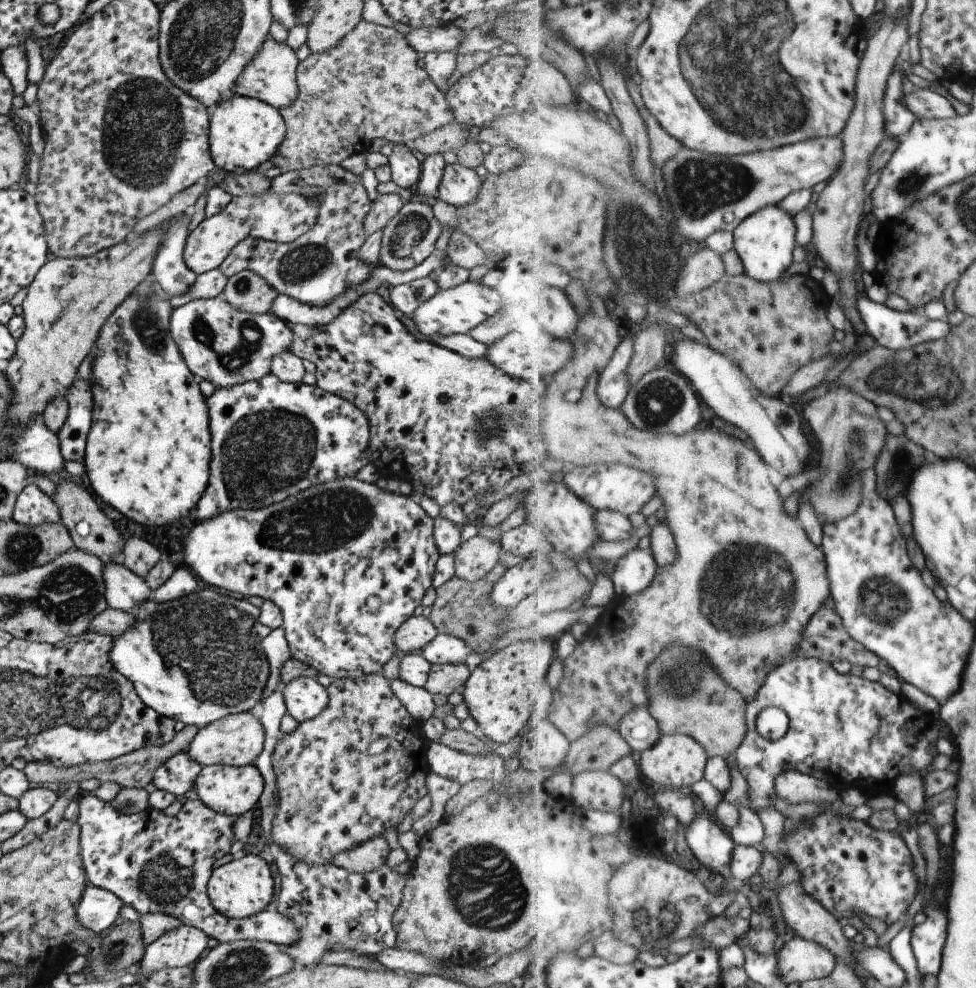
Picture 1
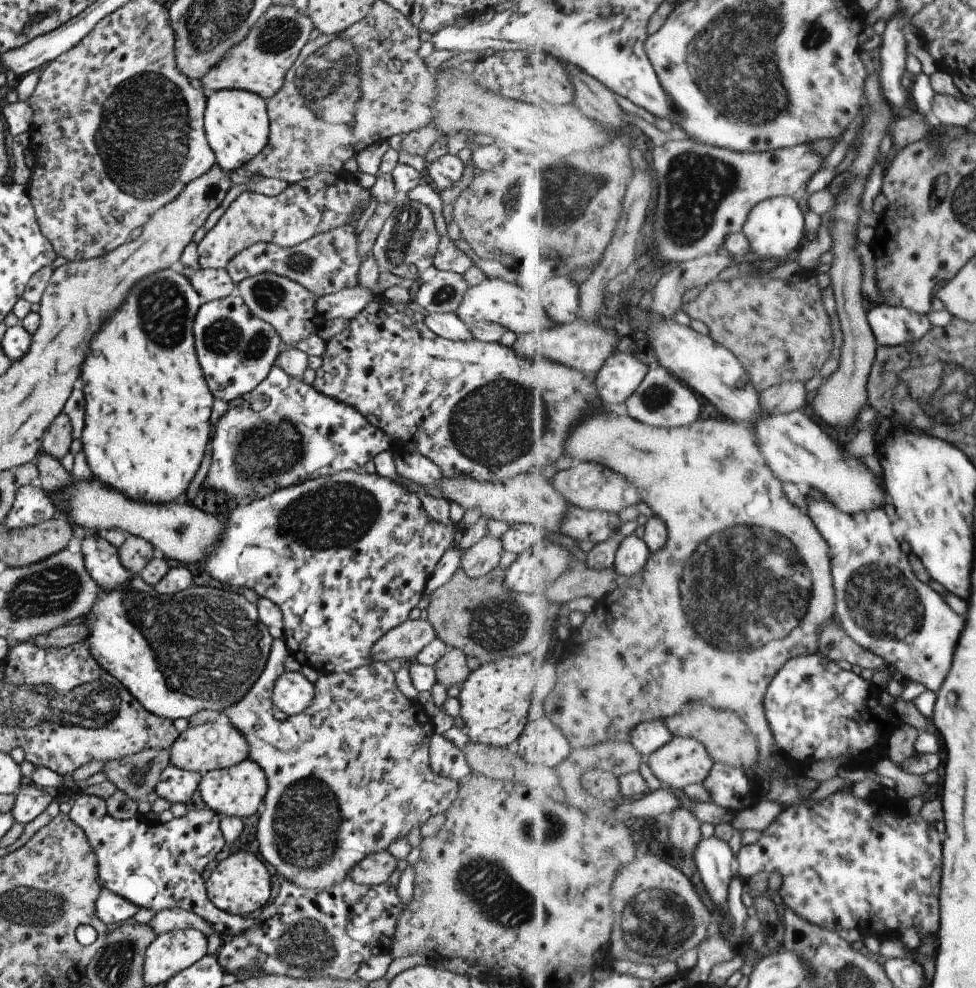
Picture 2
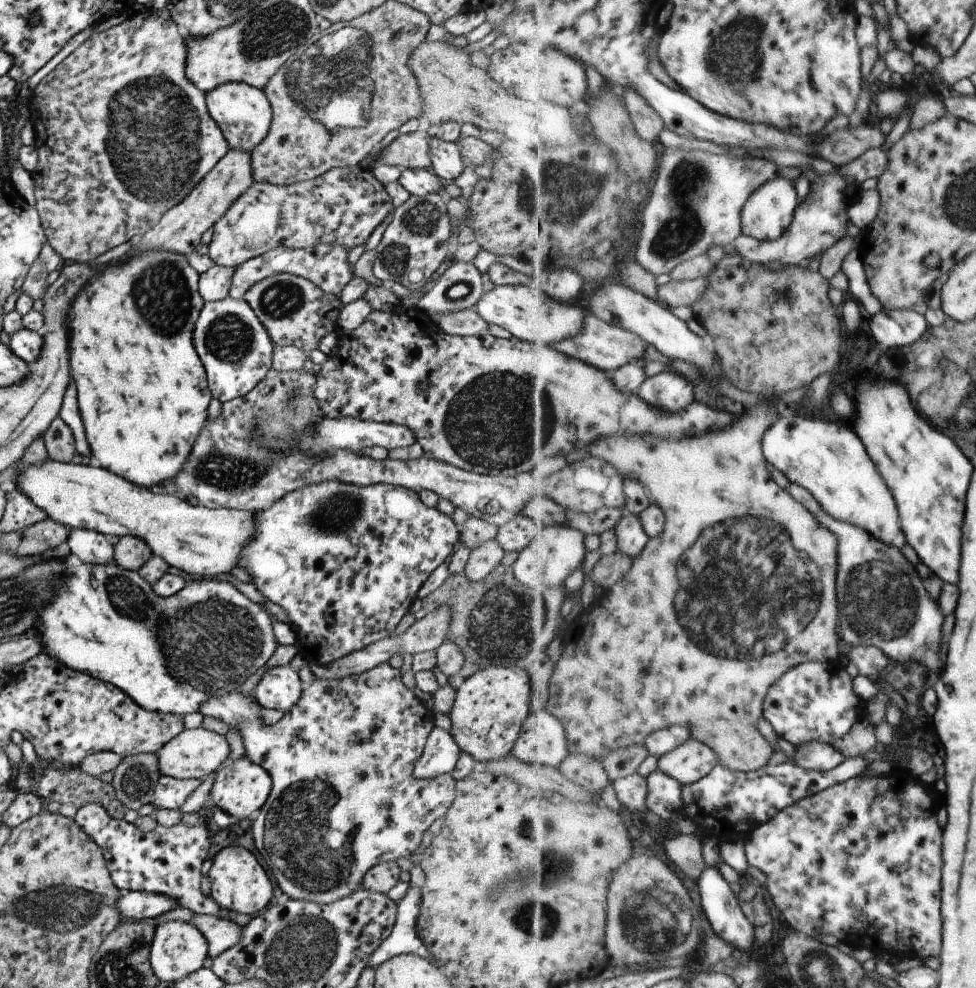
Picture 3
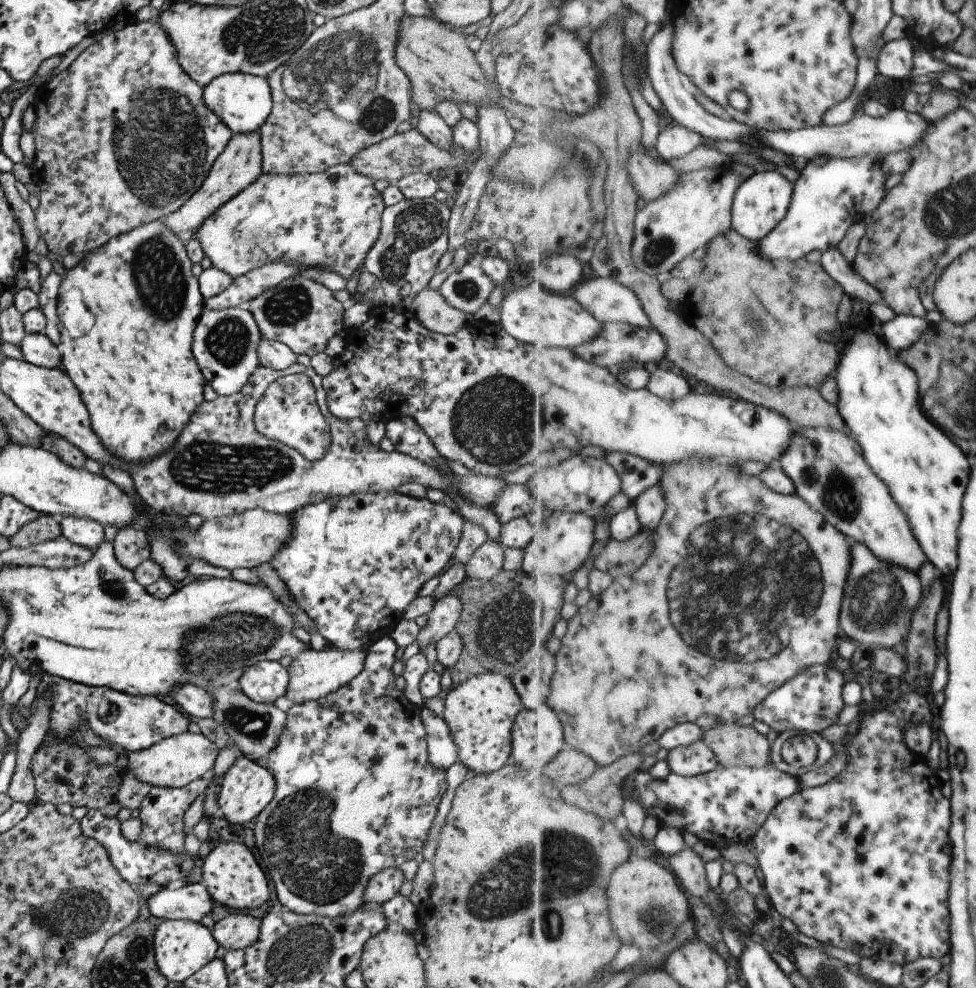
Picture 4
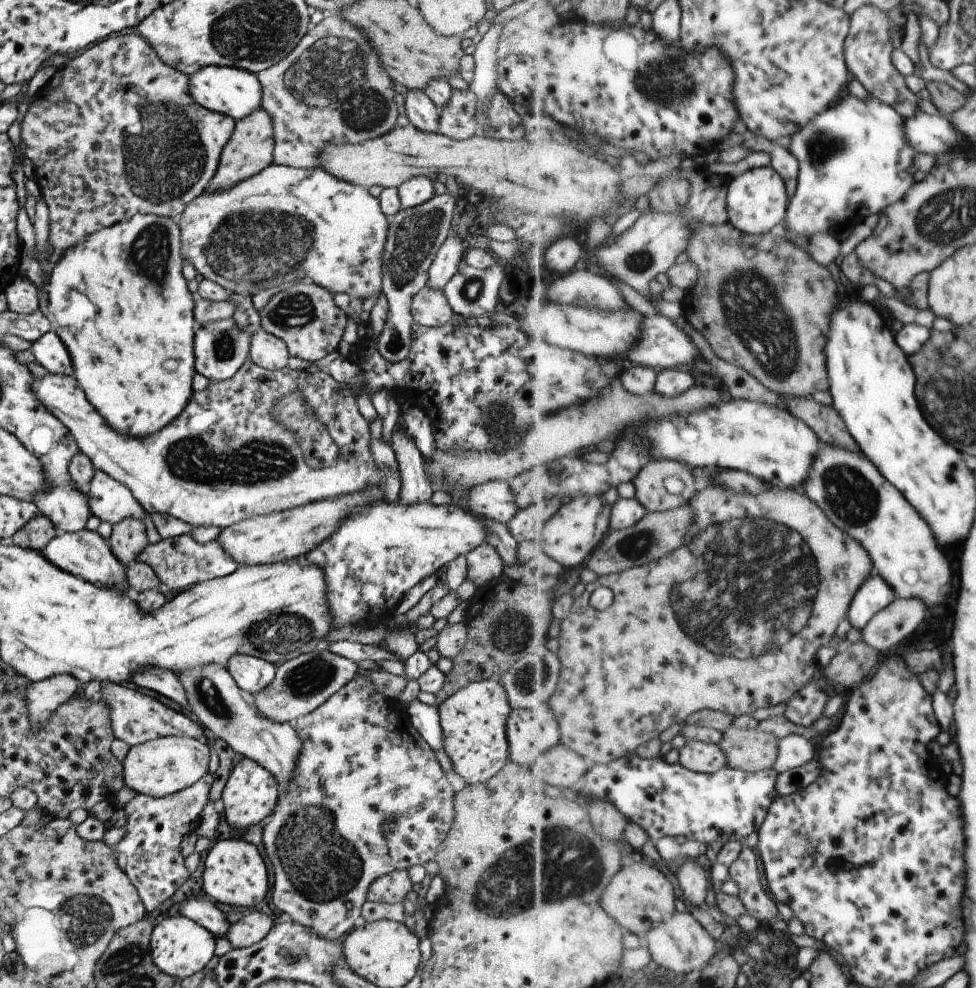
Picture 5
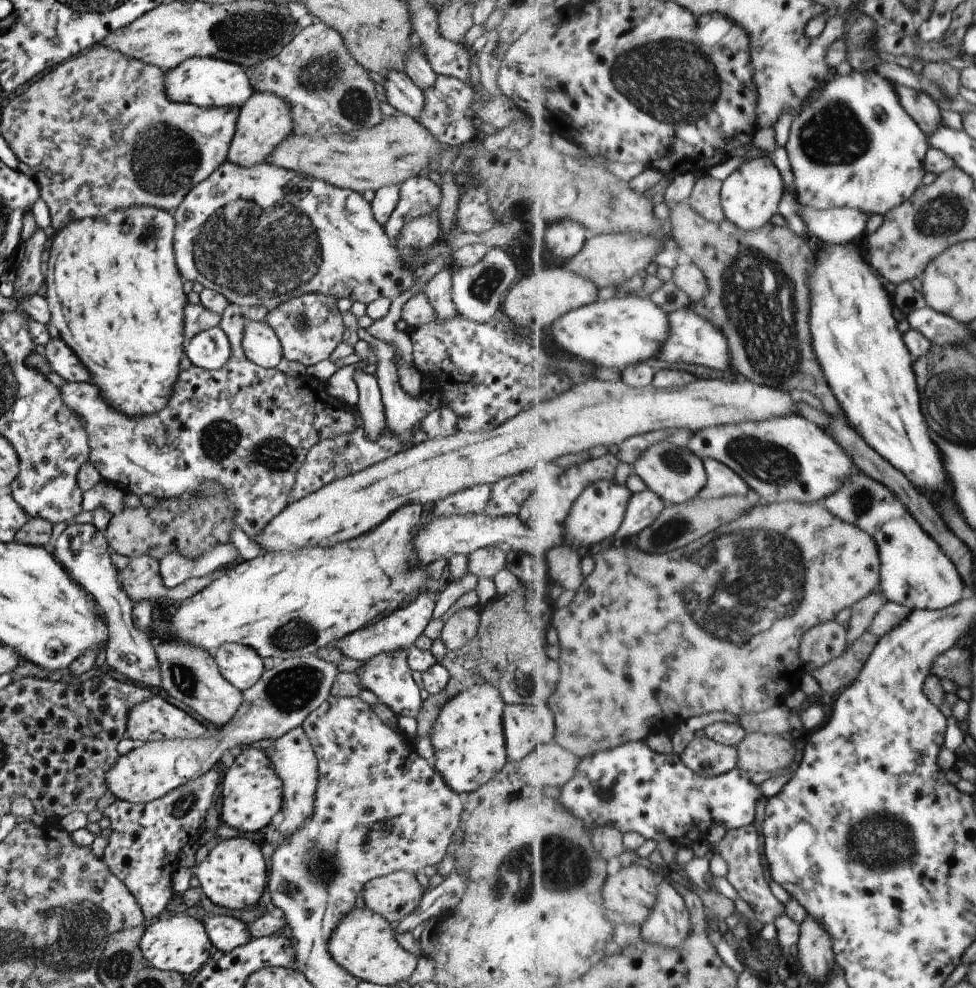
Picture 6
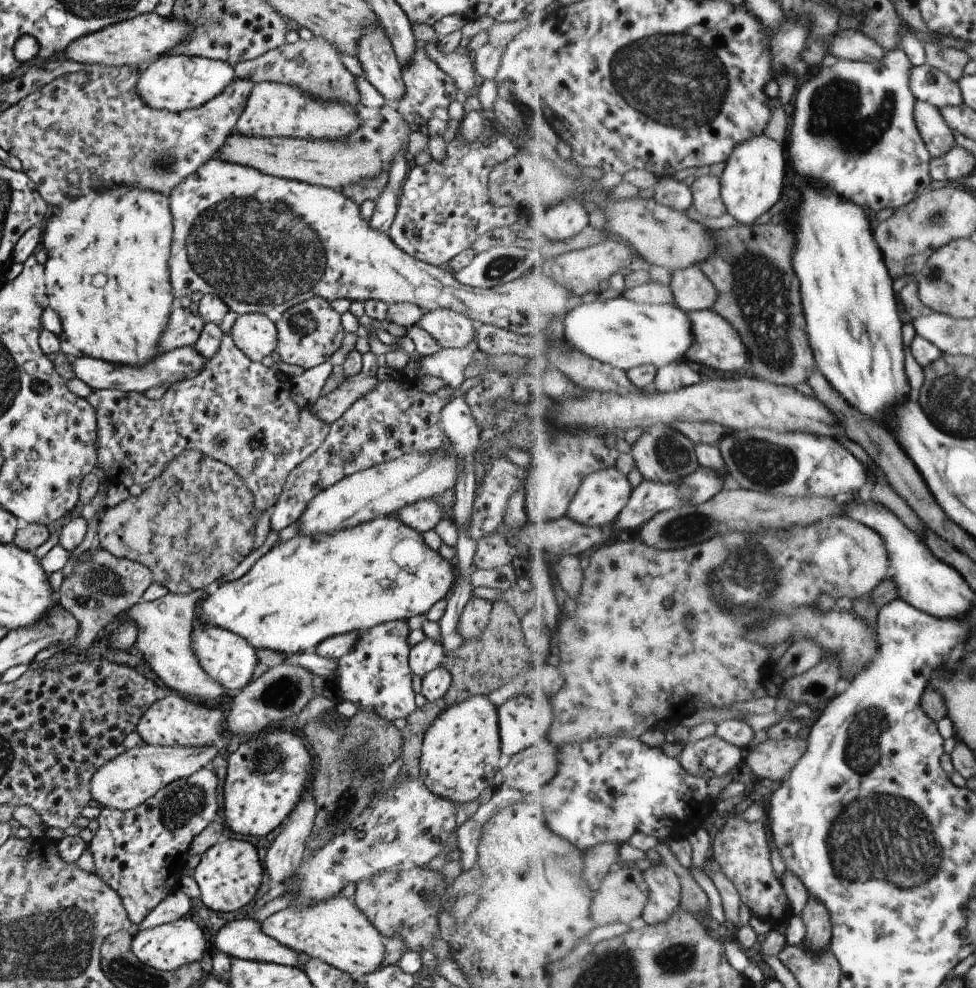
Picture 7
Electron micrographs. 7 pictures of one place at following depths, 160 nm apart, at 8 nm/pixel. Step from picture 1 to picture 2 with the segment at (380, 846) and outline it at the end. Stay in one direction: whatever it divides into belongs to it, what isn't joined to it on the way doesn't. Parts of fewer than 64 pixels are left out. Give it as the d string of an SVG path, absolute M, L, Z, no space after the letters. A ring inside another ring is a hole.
M386 850L369 853L351 867L348 877L360 885L373 886L387 883L390 874L395 870L395 863L396 860Z

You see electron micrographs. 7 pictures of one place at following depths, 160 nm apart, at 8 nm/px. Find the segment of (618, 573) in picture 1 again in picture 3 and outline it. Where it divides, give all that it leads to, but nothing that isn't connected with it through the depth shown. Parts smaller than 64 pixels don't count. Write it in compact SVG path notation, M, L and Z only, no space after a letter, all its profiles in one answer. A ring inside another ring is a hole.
M625 514L615 529L618 536L618 548L635 560L648 545L650 539L645 532L640 515Z

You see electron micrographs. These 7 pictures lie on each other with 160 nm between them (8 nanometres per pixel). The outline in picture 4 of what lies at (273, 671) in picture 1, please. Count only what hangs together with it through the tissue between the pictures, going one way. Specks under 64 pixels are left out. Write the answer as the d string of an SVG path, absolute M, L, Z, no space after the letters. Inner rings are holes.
M383 637L369 644L364 658L361 672L354 676L335 692L323 698L292 705L285 713L286 721L277 739L273 750L268 752L267 758L261 762L274 778L275 790L273 798L267 806L251 822L255 846L259 853L259 866L271 878L276 892L276 898L283 909L300 915L317 915L330 919L349 916L357 910L364 900L364 890L367 881L379 871L401 866L403 862L413 859L417 852L421 852L431 821L435 818L435 810L439 799L445 790L444 770L435 768L429 761L426 753L426 734L419 718L421 706L414 705L406 700L404 691L399 691L394 686L394 675L391 673L391 664L396 660L395 650L397 645L391 637ZM185 683L177 685L170 694L173 702L193 718L209 718L212 713L212 698L202 688Z

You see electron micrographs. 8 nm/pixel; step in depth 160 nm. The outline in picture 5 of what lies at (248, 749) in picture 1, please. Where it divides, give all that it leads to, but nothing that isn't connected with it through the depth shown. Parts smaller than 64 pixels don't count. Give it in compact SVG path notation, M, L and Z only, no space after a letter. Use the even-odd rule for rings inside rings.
M167 735L132 746L122 760L122 781L137 795L159 798L175 794L197 782L207 772L209 749L189 737Z

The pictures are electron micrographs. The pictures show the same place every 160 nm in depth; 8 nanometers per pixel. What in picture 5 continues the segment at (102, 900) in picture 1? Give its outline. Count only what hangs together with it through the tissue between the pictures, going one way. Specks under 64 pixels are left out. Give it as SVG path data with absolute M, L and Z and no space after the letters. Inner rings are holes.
M207 897L191 898L183 900L172 907L171 913L186 916L210 932L214 938L226 936L230 923L225 919L226 915L219 911L213 901Z

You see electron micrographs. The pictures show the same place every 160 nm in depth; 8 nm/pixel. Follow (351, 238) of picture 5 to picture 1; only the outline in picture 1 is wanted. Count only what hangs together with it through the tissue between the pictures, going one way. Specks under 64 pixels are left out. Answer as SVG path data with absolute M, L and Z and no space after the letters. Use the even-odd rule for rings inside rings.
M301 193L232 197L214 216L203 219L186 237L182 250L184 263L196 275L219 268L229 251L244 238L261 239L272 243L290 243L305 234L317 220L318 208Z

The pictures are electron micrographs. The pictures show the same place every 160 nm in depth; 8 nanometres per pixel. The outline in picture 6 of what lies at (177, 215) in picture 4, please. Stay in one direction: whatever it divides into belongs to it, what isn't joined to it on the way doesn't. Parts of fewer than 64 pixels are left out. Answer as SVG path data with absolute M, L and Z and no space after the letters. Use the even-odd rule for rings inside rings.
M253 91L238 110L235 130L228 146L226 160L240 167L264 162L264 158L292 132L290 106L273 93Z

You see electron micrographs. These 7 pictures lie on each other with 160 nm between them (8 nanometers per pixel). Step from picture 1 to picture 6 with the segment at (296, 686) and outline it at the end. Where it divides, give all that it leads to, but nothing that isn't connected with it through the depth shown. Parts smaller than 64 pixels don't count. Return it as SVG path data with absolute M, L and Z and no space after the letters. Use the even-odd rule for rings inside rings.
M240 644L219 645L212 659L219 674L240 691L255 684L264 671L263 659L253 649Z

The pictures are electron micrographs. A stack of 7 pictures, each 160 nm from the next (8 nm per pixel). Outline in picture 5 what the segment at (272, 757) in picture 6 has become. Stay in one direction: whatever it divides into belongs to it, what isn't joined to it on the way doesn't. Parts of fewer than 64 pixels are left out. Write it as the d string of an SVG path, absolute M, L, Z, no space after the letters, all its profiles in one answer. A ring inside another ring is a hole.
M219 663L183 669L174 675L185 691L188 710L193 712L199 725L203 724L205 731L210 732L209 736L223 740L237 756L247 757L260 764L275 777L279 794L285 791L302 745L294 732L293 724L274 723L261 717L253 695L240 689L229 676L225 666Z

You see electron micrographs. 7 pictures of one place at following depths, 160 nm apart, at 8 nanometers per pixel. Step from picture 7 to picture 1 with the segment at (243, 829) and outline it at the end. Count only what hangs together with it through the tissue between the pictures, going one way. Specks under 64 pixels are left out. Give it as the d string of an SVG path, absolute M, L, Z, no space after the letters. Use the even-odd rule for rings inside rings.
M254 764L242 767L209 765L199 771L193 788L198 799L212 811L239 817L248 815L257 806L257 799L263 790L263 777Z

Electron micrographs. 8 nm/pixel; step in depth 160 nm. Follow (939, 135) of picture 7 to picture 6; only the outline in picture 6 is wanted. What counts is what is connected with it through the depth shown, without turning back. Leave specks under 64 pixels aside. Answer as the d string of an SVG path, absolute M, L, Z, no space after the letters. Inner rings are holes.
M896 86L897 94L900 94L900 101L917 124L924 130L926 135L932 135L934 131L943 126L942 109L937 106L935 99L927 93L903 86Z

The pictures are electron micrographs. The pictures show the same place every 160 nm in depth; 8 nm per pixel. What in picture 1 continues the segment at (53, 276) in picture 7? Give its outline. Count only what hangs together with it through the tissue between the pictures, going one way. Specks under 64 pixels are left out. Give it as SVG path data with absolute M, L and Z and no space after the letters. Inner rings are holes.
M159 289L149 293L148 297L138 297L133 293L127 295L124 301L117 305L117 310L109 315L105 326L101 328L99 338L97 338L97 344L93 346L94 353L90 366L92 370L89 380L92 404L91 422L86 434L84 455L81 461L89 481L90 492L99 496L102 502L108 504L126 518L137 522L137 524L142 524L147 528L149 526L169 526L168 524L175 522L177 518L187 516L189 511L194 508L195 502L198 501L197 498L201 496L201 492L205 488L208 477L208 464L211 456L208 410L205 404L206 398L199 391L199 380L186 367L176 342L170 338L169 319L173 309L168 298Z

